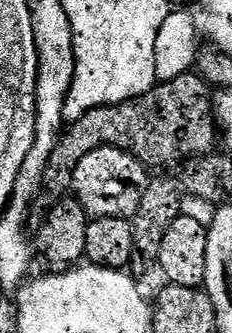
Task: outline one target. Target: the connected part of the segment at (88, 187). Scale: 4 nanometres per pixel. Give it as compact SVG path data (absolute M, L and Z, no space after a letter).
M99 148L90 150L82 162L78 162L78 170L74 170L71 191L74 198L88 211L89 217L131 218L142 203L142 194L146 194L146 186L150 179L149 169L140 160L126 155L117 148Z

